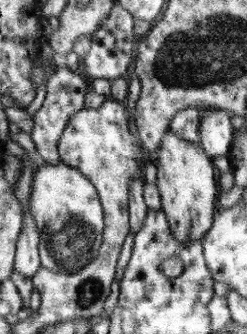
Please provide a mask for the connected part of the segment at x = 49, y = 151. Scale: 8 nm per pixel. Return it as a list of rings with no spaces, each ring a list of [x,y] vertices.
[[[60,63],[46,84],[46,100],[34,113],[31,138],[34,141],[39,160],[48,165],[58,165],[62,161],[58,153],[58,142],[68,120],[83,107],[86,97],[86,83],[80,75]]]

